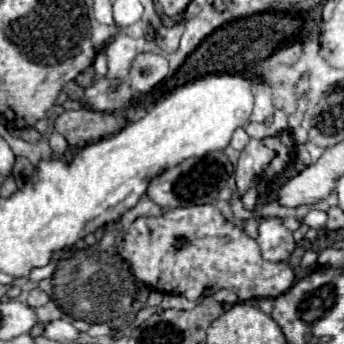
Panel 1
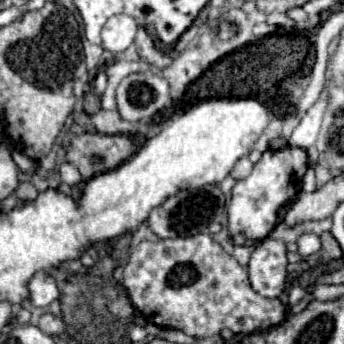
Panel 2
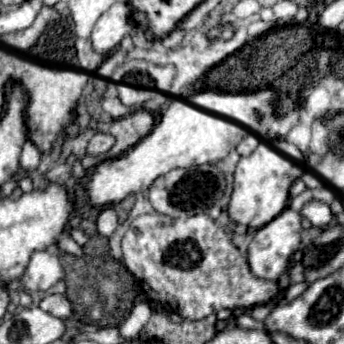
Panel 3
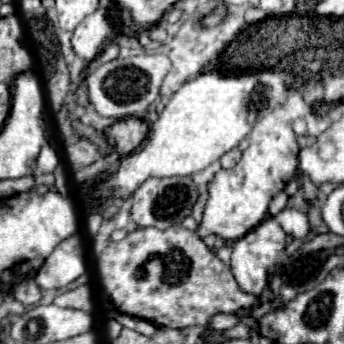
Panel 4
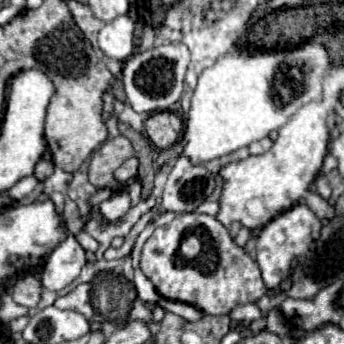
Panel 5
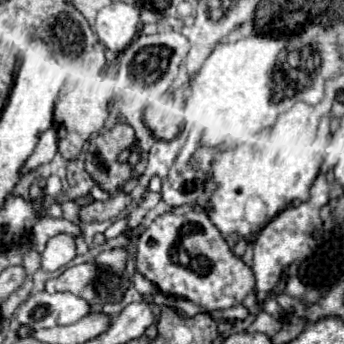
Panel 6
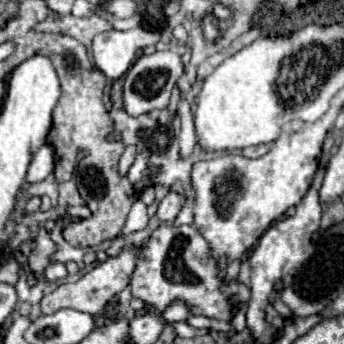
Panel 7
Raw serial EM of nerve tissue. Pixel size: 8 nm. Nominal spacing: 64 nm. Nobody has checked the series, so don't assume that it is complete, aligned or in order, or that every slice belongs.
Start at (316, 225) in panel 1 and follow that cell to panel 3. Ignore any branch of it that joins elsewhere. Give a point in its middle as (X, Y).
(318, 212)

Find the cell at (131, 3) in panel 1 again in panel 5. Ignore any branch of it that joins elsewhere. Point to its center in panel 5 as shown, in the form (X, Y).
(117, 41)

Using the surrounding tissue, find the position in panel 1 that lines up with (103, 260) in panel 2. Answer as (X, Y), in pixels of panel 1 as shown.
(101, 235)

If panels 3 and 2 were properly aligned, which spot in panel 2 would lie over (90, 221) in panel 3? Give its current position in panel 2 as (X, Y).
(93, 242)

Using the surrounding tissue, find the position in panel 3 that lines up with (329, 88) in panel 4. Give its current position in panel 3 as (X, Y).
(333, 99)

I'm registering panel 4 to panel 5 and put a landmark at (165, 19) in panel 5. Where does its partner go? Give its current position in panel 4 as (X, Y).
(138, 29)

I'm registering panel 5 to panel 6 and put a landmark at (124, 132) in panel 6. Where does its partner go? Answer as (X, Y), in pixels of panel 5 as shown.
(129, 144)

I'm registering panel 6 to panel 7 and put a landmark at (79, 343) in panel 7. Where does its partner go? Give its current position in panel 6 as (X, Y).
(80, 323)

